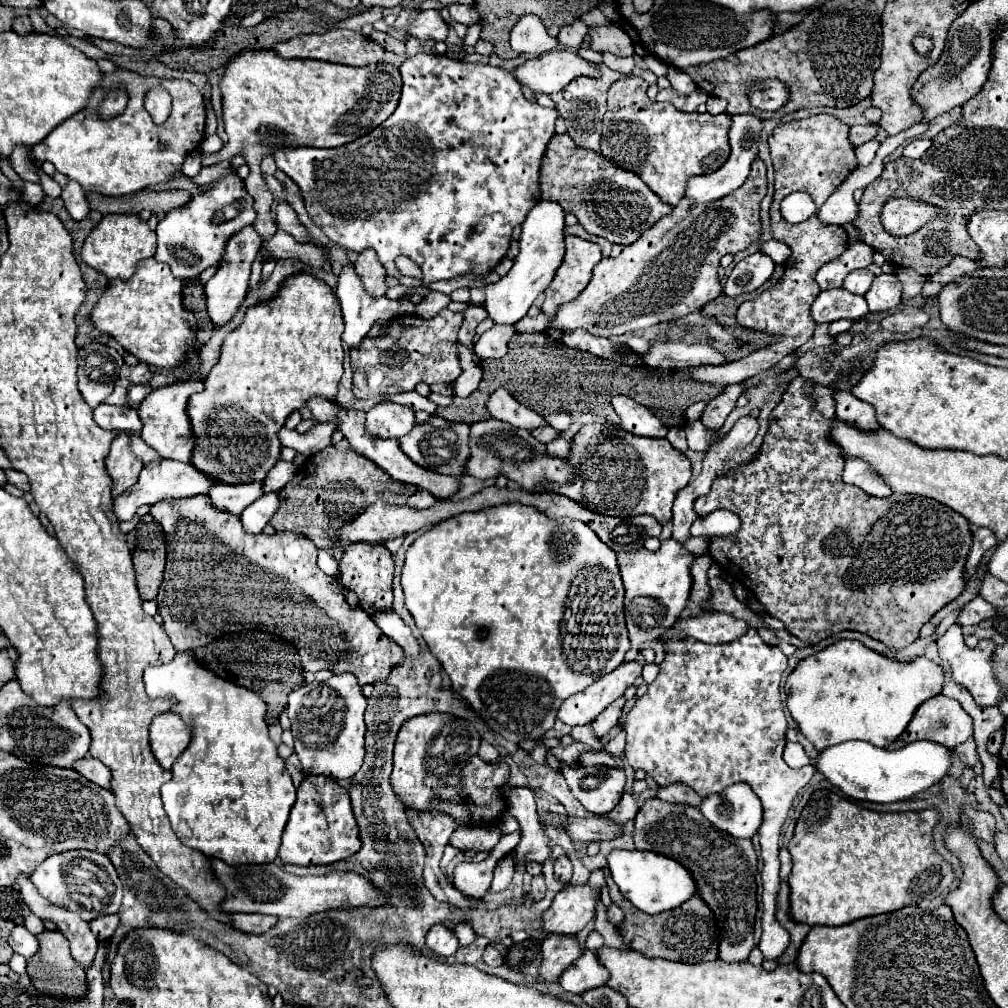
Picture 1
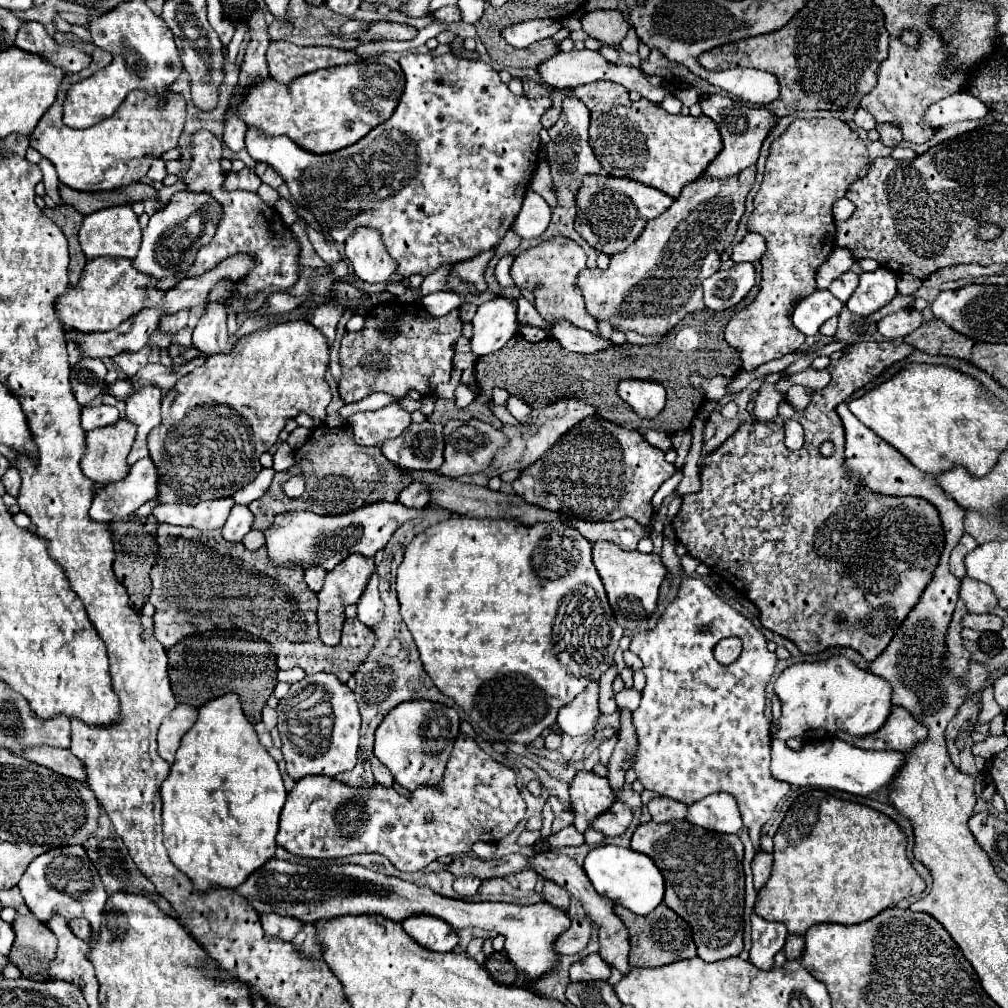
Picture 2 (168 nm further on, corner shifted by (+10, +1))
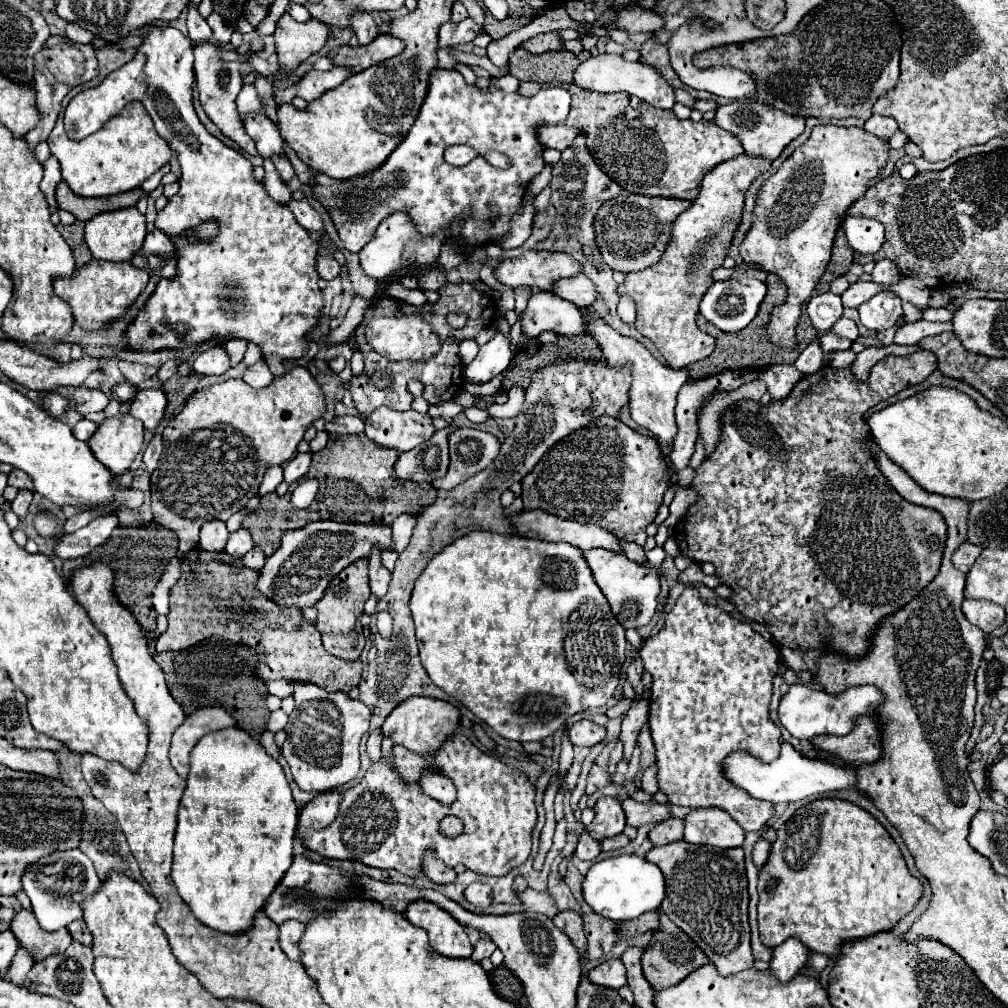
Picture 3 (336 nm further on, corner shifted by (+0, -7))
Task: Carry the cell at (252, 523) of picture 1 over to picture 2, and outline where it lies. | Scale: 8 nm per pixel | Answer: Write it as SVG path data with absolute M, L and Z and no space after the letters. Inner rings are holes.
M234 506L222 528L222 536L230 542L240 542L250 532L252 520L254 520L254 516L250 514L248 506Z

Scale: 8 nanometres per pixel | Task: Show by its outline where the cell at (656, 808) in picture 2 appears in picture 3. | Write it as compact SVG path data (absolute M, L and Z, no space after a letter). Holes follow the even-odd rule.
M668 818L664 822L658 822L652 830L650 830L650 840L654 842L654 846L662 846L674 840L680 840L684 834L684 820L682 818Z

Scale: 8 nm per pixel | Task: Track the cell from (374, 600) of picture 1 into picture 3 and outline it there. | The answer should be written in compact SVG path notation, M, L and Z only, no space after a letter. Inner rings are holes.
M362 558L348 568L344 568L328 586L326 594L322 596L320 602L316 602L318 608L318 618L316 618L316 628L322 634L324 648L344 660L356 660L362 654L364 648L364 634L360 626L360 616L364 612L364 602L370 598L370 586L368 586L368 560Z

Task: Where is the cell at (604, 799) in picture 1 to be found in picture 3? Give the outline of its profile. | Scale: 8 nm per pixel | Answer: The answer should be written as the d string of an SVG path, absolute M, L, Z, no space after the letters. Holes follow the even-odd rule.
M600 796L594 804L594 820L590 826L586 826L588 834L596 840L604 840L610 836L616 836L624 830L626 818L624 810L620 806L620 800L614 796Z

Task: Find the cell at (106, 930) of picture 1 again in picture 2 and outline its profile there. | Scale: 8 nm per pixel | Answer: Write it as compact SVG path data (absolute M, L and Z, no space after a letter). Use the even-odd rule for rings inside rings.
M74 918L74 920L68 920L68 926L70 930L82 938L82 940L90 940L90 922L86 922L86 918Z

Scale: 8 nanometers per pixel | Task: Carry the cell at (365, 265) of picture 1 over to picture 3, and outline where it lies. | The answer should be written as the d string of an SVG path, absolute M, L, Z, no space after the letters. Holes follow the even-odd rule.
M396 212L378 226L378 230L372 236L372 242L368 242L358 252L358 256L360 256L360 266L366 272L366 276L374 278L380 286L384 286L388 280L396 278L402 268L434 264L438 260L440 248L442 248L440 238L432 238L432 242L424 242L424 238L420 240L410 216L404 212Z

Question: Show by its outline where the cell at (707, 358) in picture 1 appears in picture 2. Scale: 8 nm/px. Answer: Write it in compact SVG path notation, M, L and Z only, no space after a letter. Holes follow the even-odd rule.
M558 320L550 324L550 336L556 338L562 348L570 350L570 352L582 352L582 354L590 354L594 350L606 350L606 348L618 348L614 346L610 340L604 340L600 336L590 334L588 330L582 330L578 326L574 326L572 322L566 320Z

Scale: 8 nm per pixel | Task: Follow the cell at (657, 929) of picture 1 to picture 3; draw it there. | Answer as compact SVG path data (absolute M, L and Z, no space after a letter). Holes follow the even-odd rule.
M660 914L660 930L652 932L652 940L648 948L642 954L642 970L646 980L652 984L654 990L668 988L672 984L682 982L692 970L708 964L708 958L702 954L702 950L688 938L686 932L682 932L666 914Z

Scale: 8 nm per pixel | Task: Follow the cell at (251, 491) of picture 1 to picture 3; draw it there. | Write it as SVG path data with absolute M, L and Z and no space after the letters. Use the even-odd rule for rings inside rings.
M210 520L204 522L204 526L200 528L200 542L198 546L202 550L210 550L210 552L222 552L226 548L226 540L228 540L228 528L222 520Z

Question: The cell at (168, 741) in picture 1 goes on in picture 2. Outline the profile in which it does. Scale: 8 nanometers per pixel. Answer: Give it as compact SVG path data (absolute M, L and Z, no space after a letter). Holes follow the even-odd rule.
M178 704L160 724L160 732L158 732L158 754L172 764L174 762L174 754L180 746L182 736L192 728L192 724L198 718L198 710L194 706L188 704Z

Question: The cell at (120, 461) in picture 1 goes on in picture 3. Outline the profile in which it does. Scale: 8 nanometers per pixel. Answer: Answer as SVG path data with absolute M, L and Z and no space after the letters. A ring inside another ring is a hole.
M130 414L106 418L88 440L88 446L96 460L118 478L130 470L134 458L144 448L144 426Z

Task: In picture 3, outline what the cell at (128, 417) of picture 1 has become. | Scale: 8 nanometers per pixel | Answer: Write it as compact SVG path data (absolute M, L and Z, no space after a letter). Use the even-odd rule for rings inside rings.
M84 418L84 420L80 420L80 422L74 426L74 436L76 436L78 440L82 440L82 442L88 442L90 436L92 436L96 430L98 430L98 424Z

